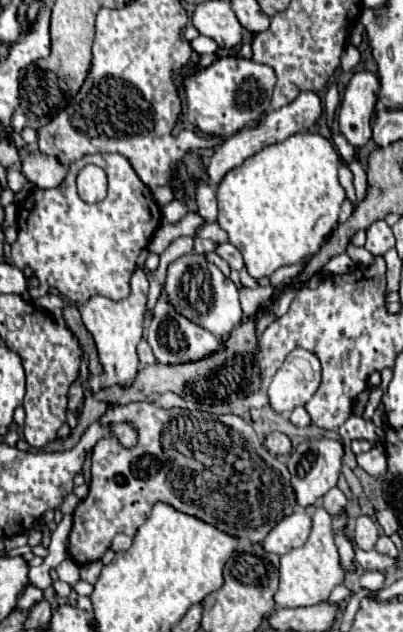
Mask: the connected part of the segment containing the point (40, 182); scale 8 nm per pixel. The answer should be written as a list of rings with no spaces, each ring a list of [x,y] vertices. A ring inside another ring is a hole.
[[[29,152],[21,170],[37,188],[57,188],[67,174],[67,166],[41,152]]]

